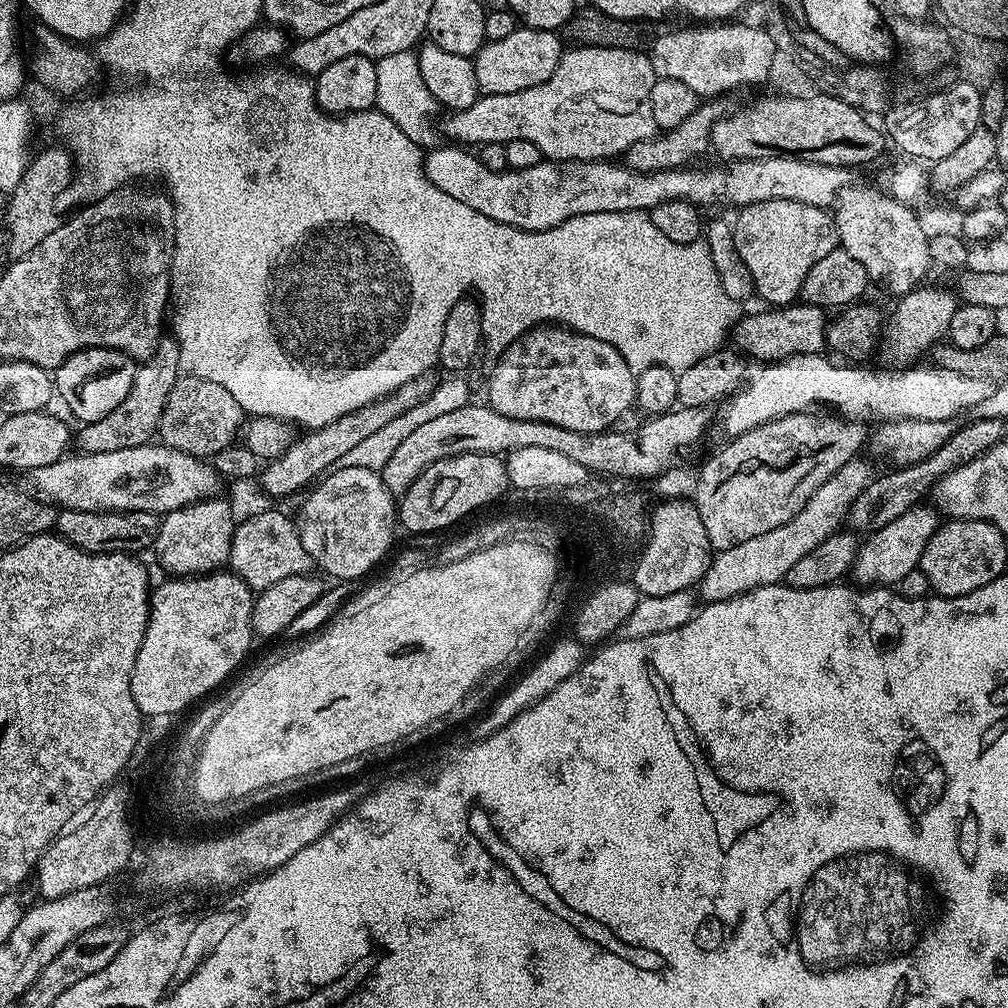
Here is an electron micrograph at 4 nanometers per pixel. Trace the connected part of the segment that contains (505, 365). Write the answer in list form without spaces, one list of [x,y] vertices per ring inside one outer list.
[[[541,326],[533,328],[531,332],[520,337],[511,348],[503,353],[500,365],[492,372],[492,377],[488,380],[488,397],[486,403],[498,414],[506,414],[506,418],[515,420],[533,420],[534,422],[546,422],[554,426],[566,426],[566,430],[578,430],[579,432],[602,432],[613,427],[613,424],[625,413],[627,408],[633,407],[636,398],[636,377],[631,366],[618,354],[610,342],[602,342],[593,336],[584,336],[581,332],[573,332],[572,329],[563,326]]]

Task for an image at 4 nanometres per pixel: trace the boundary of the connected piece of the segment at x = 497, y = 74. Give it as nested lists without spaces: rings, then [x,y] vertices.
[[[517,26],[514,34],[487,41],[477,50],[472,60],[474,78],[485,96],[530,90],[530,86],[539,86],[554,74],[554,70],[558,70],[561,55],[562,40],[556,32]]]

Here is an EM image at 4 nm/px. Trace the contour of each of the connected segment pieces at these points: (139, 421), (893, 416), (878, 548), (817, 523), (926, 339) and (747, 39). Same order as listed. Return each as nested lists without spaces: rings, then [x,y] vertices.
[[[161,335],[156,343],[154,354],[137,367],[134,374],[134,386],[130,386],[130,394],[126,399],[106,414],[106,418],[98,418],[98,422],[83,425],[74,436],[74,444],[80,452],[109,452],[110,450],[130,450],[130,446],[142,446],[149,443],[160,431],[162,410],[166,410],[166,398],[170,398],[170,390],[174,390],[174,382],[180,379],[180,351],[175,336]]]
[[[817,354],[815,356],[790,356],[787,360],[777,360],[775,362],[765,363],[763,366],[751,373],[750,379],[727,401],[728,409],[724,412],[724,428],[728,431],[729,437],[741,436],[746,430],[755,430],[759,424],[769,424],[772,420],[780,420],[783,416],[790,416],[793,412],[802,412],[812,410],[815,404],[825,404],[825,409],[831,410],[833,413],[839,414],[845,420],[853,422],[869,422],[868,420],[876,420],[875,422],[887,422],[890,420],[946,420],[955,421],[955,416],[959,412],[967,410],[975,410],[979,404],[986,402],[986,398],[990,398],[994,391],[993,381],[986,378],[966,378],[966,374],[958,374],[954,370],[946,370],[945,368],[937,368],[935,366],[927,366],[928,368],[916,368],[920,366],[910,366],[905,370],[898,370],[896,374],[892,372],[875,372],[872,368],[864,368],[868,366],[845,366],[843,363],[831,364],[827,360],[827,355]]]
[[[917,506],[906,510],[902,518],[894,518],[890,526],[871,533],[856,551],[856,560],[852,563],[851,579],[860,586],[892,586],[910,571],[919,568],[920,559],[930,542],[930,538],[940,528],[942,516],[935,507]]]
[[[864,458],[852,460],[838,469],[826,483],[818,486],[806,506],[802,506],[802,510],[798,510],[790,522],[778,526],[778,530],[766,530],[766,534],[758,534],[758,538],[738,542],[738,546],[730,546],[730,550],[716,552],[712,557],[712,565],[698,585],[699,599],[713,604],[741,596],[755,588],[787,581],[792,567],[806,554],[810,554],[810,550],[822,546],[822,542],[826,542],[826,538],[835,534],[847,521],[850,506],[873,479],[874,471]]]
[[[921,286],[895,301],[896,309],[892,317],[887,317],[886,327],[882,332],[882,348],[888,351],[888,356],[896,366],[908,366],[920,355],[931,353],[937,344],[947,337],[950,330],[950,318],[954,318],[954,310],[958,306],[955,295],[952,296],[944,288],[928,288]]]
[[[716,22],[711,26],[688,26],[677,32],[668,32],[651,41],[650,52],[652,69],[662,80],[677,80],[694,90],[700,98],[720,98],[723,92],[732,92],[735,88],[744,88],[747,84],[764,84],[770,74],[770,65],[774,59],[774,40],[766,30],[752,24],[736,24],[737,22]]]

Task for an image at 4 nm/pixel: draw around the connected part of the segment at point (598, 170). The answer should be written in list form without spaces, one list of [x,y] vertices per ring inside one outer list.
[[[437,146],[425,155],[426,178],[438,186],[442,194],[450,194],[450,198],[455,198],[457,202],[466,202],[470,210],[478,210],[478,214],[486,214],[486,218],[494,222],[520,228],[523,232],[550,230],[582,214],[642,212],[659,204],[671,204],[674,200],[685,200],[687,204],[697,206],[712,204],[715,200],[735,206],[785,200],[828,210],[837,203],[836,192],[844,187],[847,189],[853,183],[853,173],[847,168],[822,166],[793,156],[733,160],[720,166],[724,168],[685,166],[661,172],[634,172],[611,159],[553,160],[535,164],[526,170],[513,168],[495,172],[486,170],[479,155],[472,153],[471,156],[468,153],[471,151],[463,147],[444,147]]]

